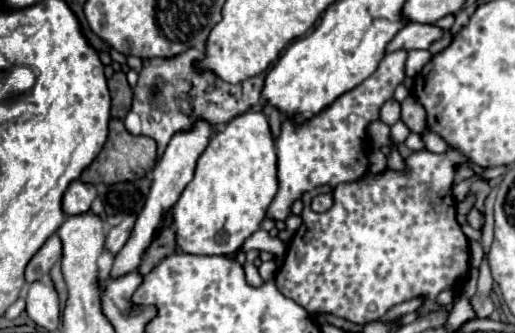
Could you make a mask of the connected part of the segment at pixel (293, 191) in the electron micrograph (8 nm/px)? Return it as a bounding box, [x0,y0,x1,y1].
[270,52,406,220]

